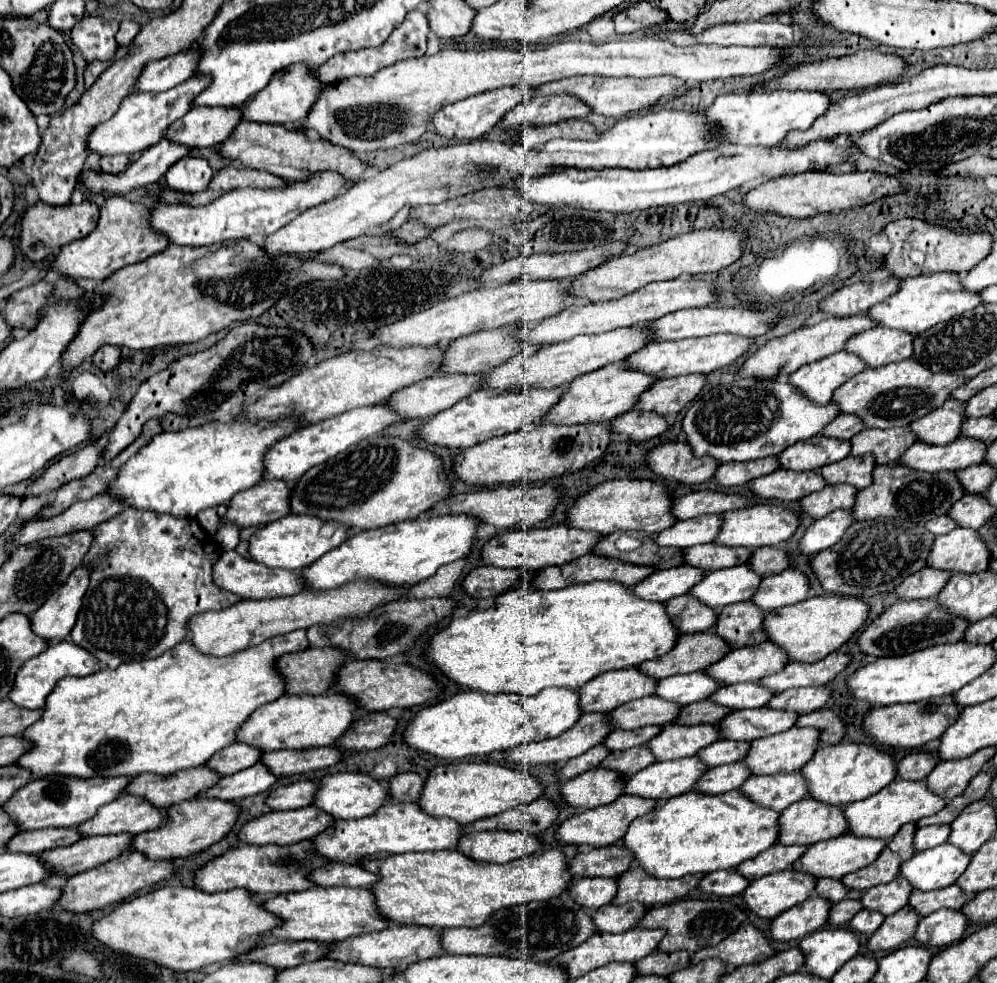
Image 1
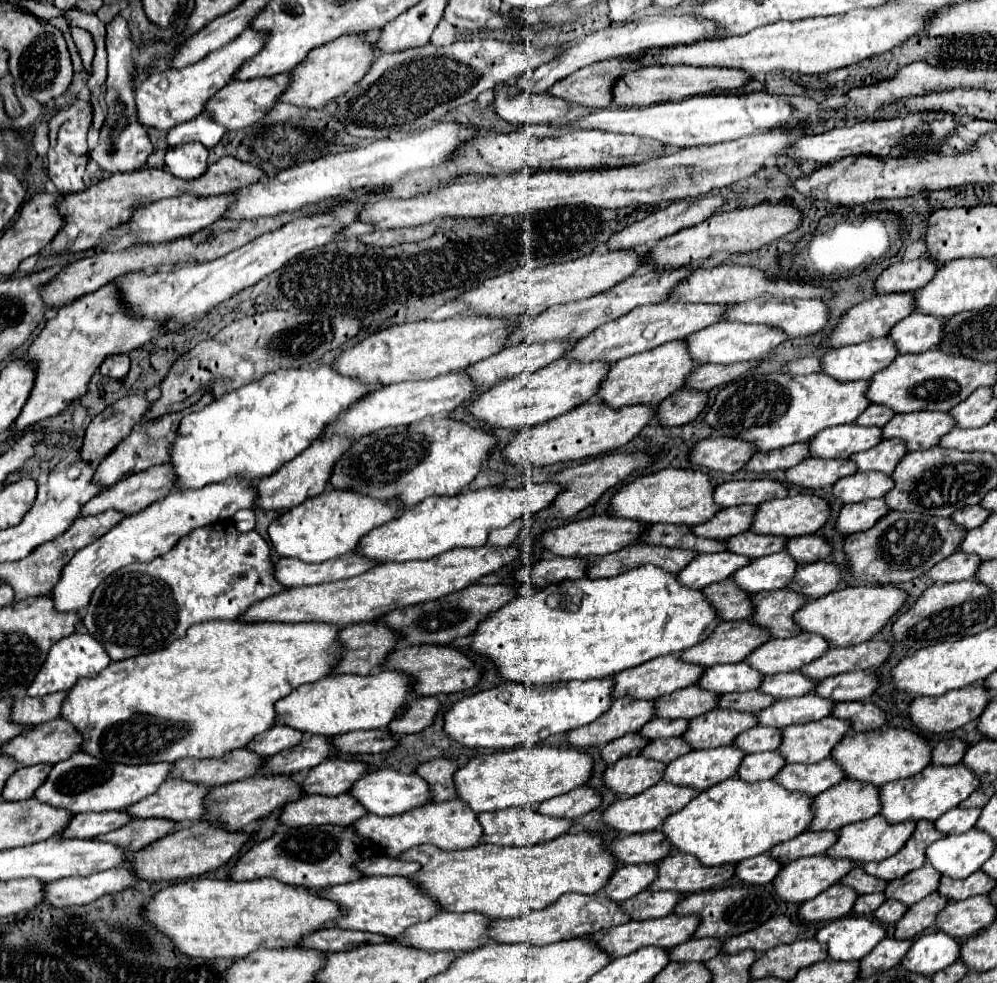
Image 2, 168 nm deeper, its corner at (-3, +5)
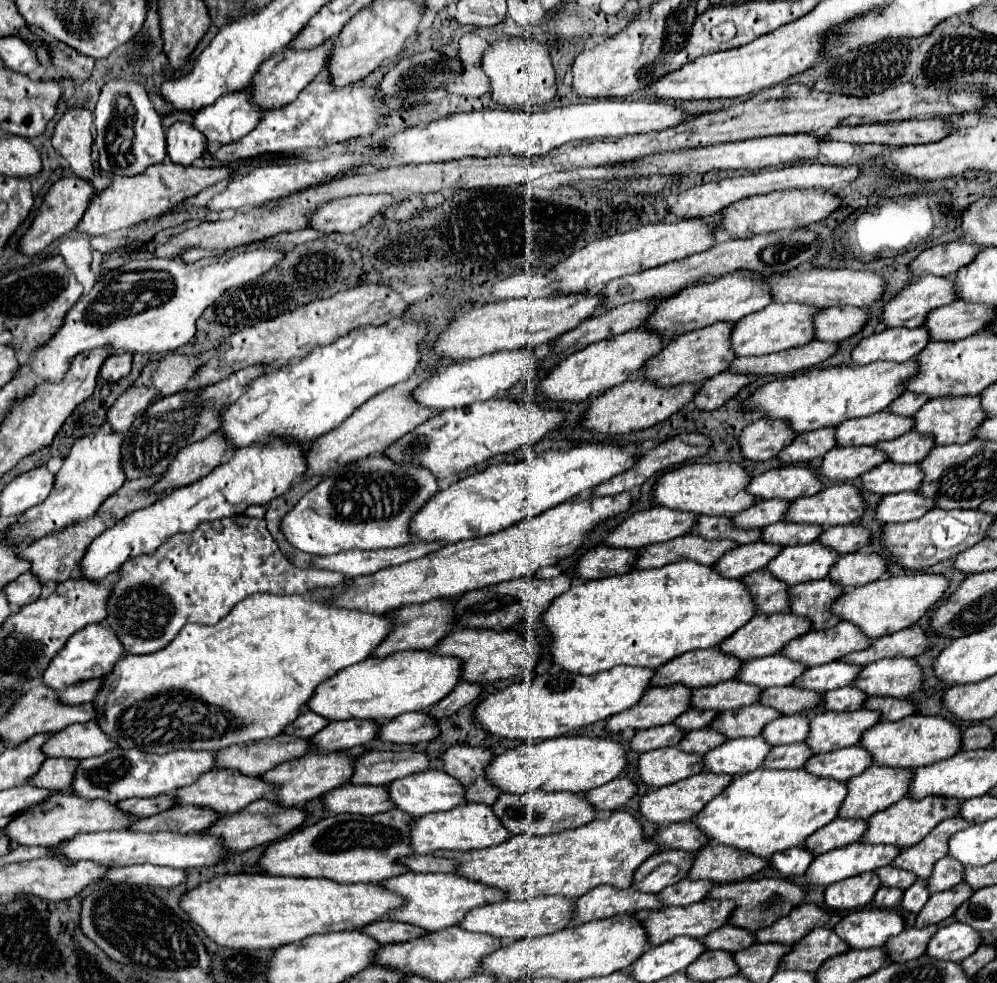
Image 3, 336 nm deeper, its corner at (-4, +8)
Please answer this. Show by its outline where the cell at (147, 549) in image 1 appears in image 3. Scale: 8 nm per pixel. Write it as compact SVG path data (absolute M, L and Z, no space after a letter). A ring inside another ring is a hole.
M230 516L214 520L214 524L200 524L194 532L184 532L170 536L154 556L140 556L138 560L128 560L122 566L122 580L114 584L112 596L108 600L108 618L102 622L110 626L122 640L126 652L130 654L152 654L168 646L186 622L216 624L220 622L240 600L254 592L300 592L306 594L316 586L334 586L346 580L340 572L322 570L300 570L292 566L278 550L274 538L270 536L266 522L248 516Z

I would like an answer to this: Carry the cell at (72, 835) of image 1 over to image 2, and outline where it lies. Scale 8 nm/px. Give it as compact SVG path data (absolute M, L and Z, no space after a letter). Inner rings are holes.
M103 811L103 813L79 813L73 815L63 829L61 837L65 839L89 839L93 835L109 833L113 829L129 823L131 817L125 811Z

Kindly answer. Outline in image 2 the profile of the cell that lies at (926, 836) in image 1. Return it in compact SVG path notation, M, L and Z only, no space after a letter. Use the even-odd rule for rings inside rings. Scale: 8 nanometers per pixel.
M951 809L947 813L943 813L937 821L935 827L937 831L941 831L943 835L953 835L953 833L965 833L973 827L973 823L977 821L981 809Z

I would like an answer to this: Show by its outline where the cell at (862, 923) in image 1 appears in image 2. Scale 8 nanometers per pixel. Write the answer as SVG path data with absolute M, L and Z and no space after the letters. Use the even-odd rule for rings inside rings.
M887 899L877 911L873 911L873 919L879 923L895 923L905 911L907 911L907 905L895 899Z

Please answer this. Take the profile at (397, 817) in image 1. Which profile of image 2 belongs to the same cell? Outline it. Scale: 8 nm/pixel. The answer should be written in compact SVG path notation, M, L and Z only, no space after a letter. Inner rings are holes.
M451 799L451 801L443 801L443 803L431 801L421 807L415 807L413 811L407 811L401 815L391 815L391 817L377 817L373 813L367 813L361 819L357 819L351 825L351 829L359 837L375 841L389 857L395 857L401 851L415 847L415 845L423 845L423 843L437 845L439 849L445 849L445 851L469 849L469 847L477 845L483 835L477 815L459 799Z

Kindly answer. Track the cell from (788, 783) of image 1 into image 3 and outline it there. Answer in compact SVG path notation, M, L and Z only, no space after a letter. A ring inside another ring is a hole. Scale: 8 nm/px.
M860 744L848 746L842 750L832 750L824 754L816 754L806 762L806 770L814 776L826 776L834 778L838 782L846 782L860 772L864 772L868 766L872 766L872 756L862 748Z

